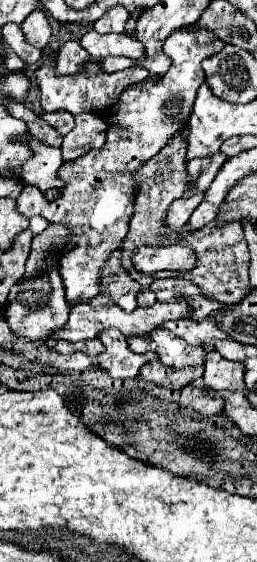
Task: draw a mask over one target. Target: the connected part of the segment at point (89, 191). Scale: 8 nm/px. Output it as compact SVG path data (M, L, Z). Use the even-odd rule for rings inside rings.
M175 30L169 34L163 44L163 52L171 54L171 68L157 80L145 80L123 90L119 102L109 114L111 128L107 132L105 146L91 150L73 162L65 162L75 164L75 174L65 178L67 186L61 196L47 200L35 186L23 188L21 196L17 198L21 214L27 218L39 214L49 222L67 220L71 226L77 226L77 230L73 230L73 250L61 258L61 278L67 290L67 302L91 300L99 294L101 266L105 266L113 250L121 248L121 242L129 232L133 194L137 194L137 186L133 186L133 172L161 152L163 146L167 146L167 142L187 126L197 90L205 82L201 62L213 54L219 54L223 48L225 42L207 30Z

